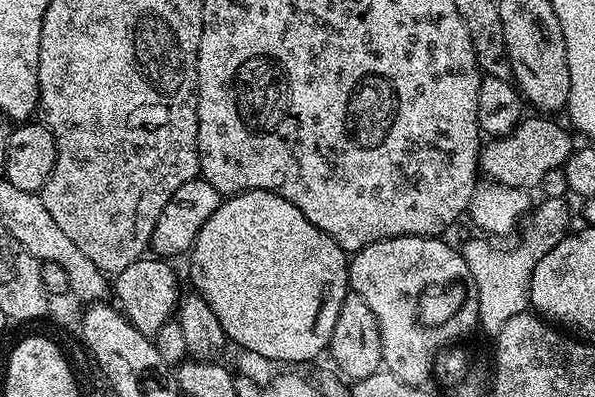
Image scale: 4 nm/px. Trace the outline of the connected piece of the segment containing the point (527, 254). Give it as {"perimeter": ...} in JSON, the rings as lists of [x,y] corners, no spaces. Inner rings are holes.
{"perimeter":[[[545,197],[537,213],[530,214],[531,227],[516,247],[497,247],[489,241],[472,237],[461,247],[464,261],[471,270],[479,299],[478,324],[489,336],[496,336],[508,319],[530,308],[531,276],[539,259],[568,236],[571,226],[571,209],[565,197]]]}

